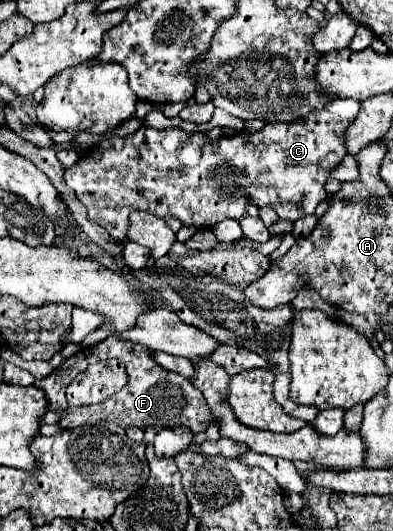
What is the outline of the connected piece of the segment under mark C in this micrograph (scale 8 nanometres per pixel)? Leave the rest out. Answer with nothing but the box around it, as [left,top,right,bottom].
[64,99,360,243]

